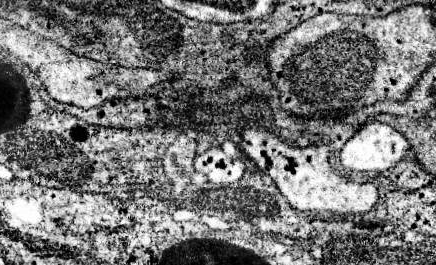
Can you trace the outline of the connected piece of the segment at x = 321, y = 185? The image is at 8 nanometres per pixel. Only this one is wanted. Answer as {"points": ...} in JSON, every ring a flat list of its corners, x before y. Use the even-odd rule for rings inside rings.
{"points":[[260,126,244,128,240,148,246,152,256,166,274,178,276,188,288,200,294,210,308,212,332,212,332,214,364,214,372,210,378,202,378,188,372,182,356,184,340,174,336,174,328,164,328,148,324,144,310,144,308,148,292,146,284,140,278,140,274,134,262,130]]}

